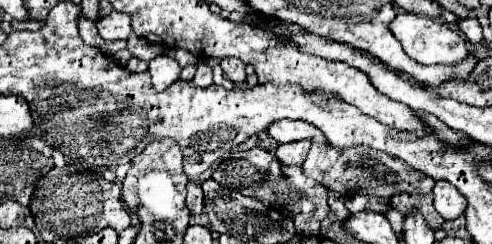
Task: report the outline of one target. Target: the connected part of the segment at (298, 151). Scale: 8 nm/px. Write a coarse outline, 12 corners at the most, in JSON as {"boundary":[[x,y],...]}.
{"boundary":[[310,142],[280,144],[274,154],[282,166],[302,166]]}

